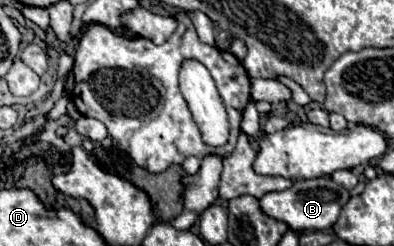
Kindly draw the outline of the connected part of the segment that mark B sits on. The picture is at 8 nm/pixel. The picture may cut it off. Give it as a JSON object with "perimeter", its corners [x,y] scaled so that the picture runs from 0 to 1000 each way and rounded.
{"perimeter":[[[810,724],[810,732],[749,732],[739,764],[713,780],[678,780],[668,805],[657,805],[657,846],[673,878],[723,902],[739,935],[830,935],[850,911],[860,886],[865,846],[881,829],[891,789],[850,748],[840,724]]]}

